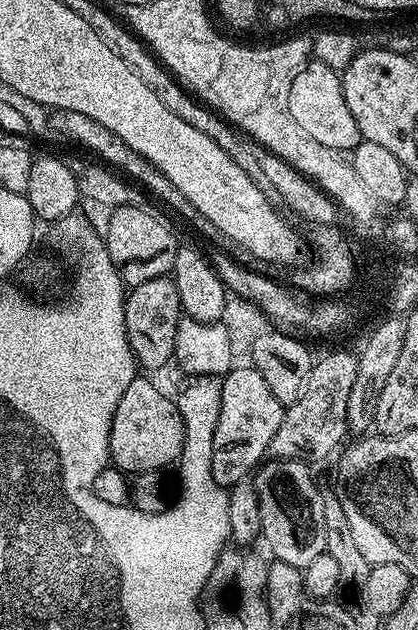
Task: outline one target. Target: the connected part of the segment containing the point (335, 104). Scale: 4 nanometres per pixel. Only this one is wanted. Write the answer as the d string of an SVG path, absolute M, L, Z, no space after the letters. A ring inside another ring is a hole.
M311 59L294 73L288 94L288 110L292 118L296 118L300 130L305 130L308 138L316 138L320 146L328 146L337 152L350 154L363 140L356 126L356 118L352 118L352 110L348 110L340 73L332 70L332 66L324 66L324 62Z

